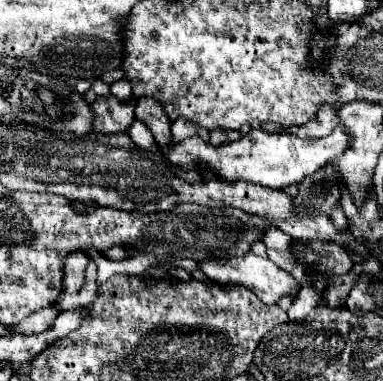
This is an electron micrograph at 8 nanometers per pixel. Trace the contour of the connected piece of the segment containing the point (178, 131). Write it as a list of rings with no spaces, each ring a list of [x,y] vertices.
[[[177,118],[173,124],[171,124],[171,134],[173,134],[173,140],[175,142],[181,142],[189,136],[199,136],[203,140],[209,140],[209,132],[193,122],[189,122],[187,118]]]

